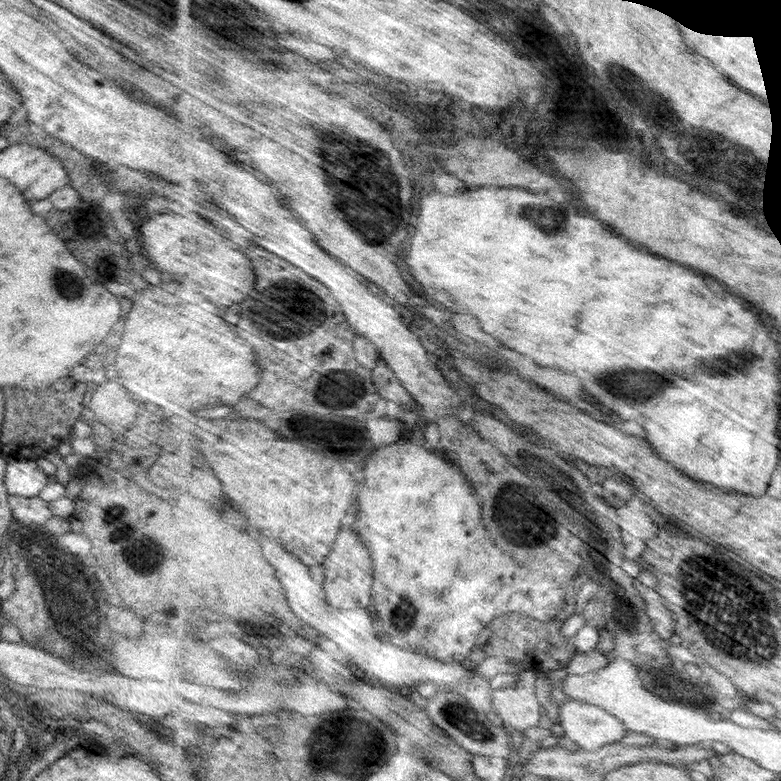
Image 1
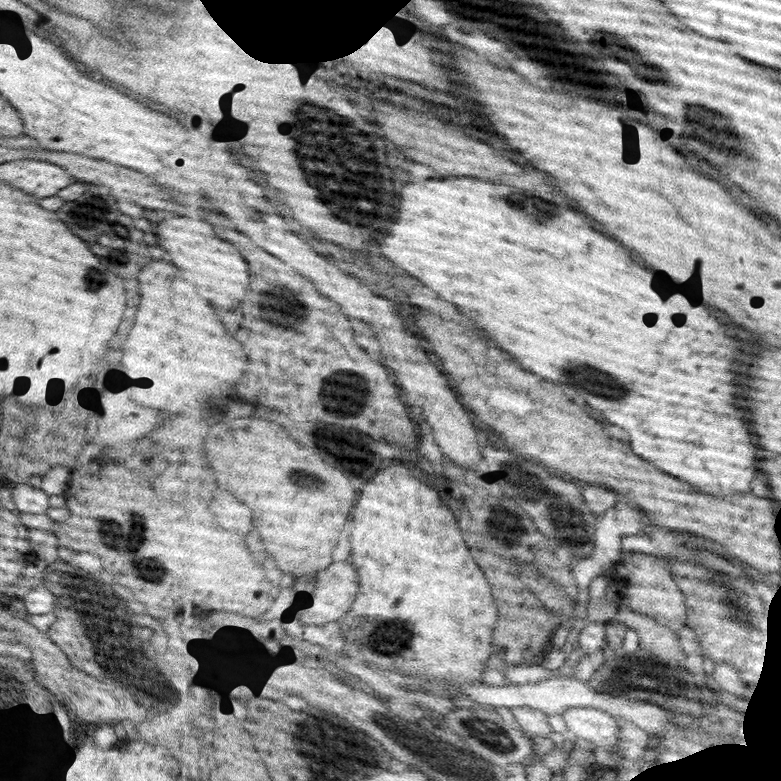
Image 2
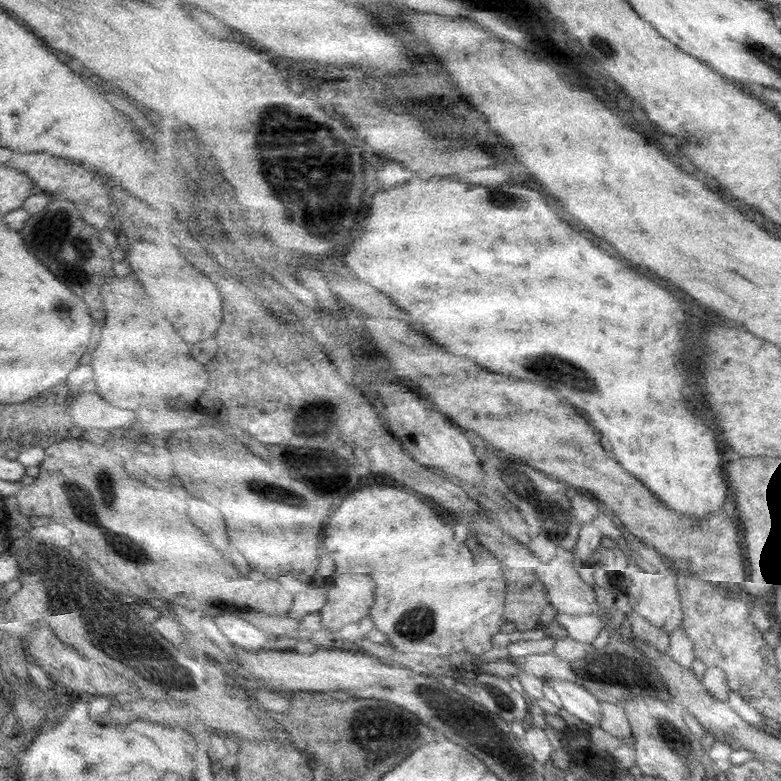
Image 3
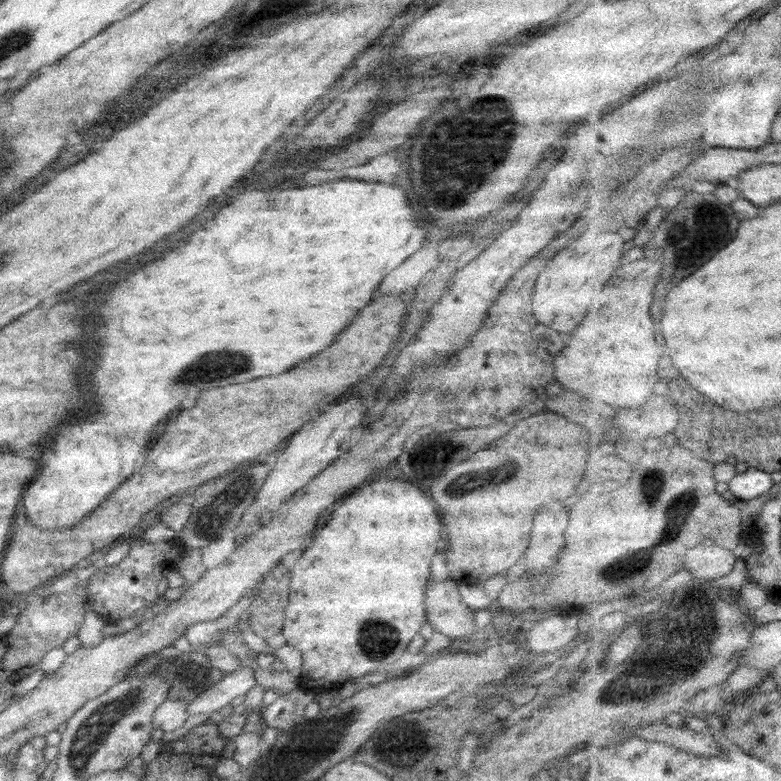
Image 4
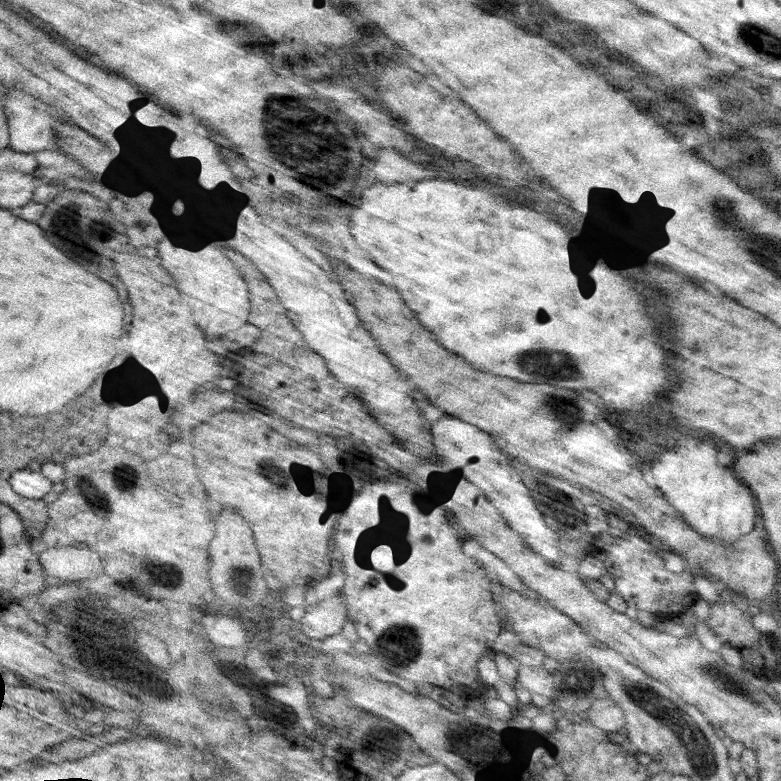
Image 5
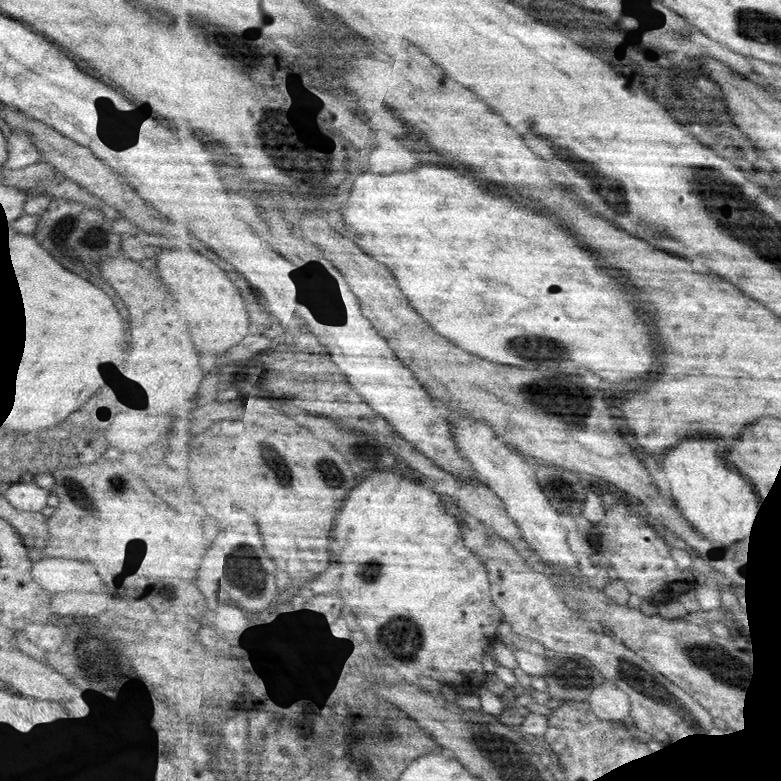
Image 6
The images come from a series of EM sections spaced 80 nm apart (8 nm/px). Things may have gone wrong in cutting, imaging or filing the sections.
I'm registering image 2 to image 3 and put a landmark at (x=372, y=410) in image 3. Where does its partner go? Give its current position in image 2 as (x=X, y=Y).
(x=397, y=389)

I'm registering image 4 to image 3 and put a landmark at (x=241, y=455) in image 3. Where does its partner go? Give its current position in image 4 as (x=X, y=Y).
(x=516, y=441)

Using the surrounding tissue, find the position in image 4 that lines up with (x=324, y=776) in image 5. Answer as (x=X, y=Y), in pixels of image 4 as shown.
(x=456, y=776)

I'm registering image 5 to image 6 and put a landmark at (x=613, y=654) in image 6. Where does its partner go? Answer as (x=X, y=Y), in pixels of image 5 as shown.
(x=609, y=666)

